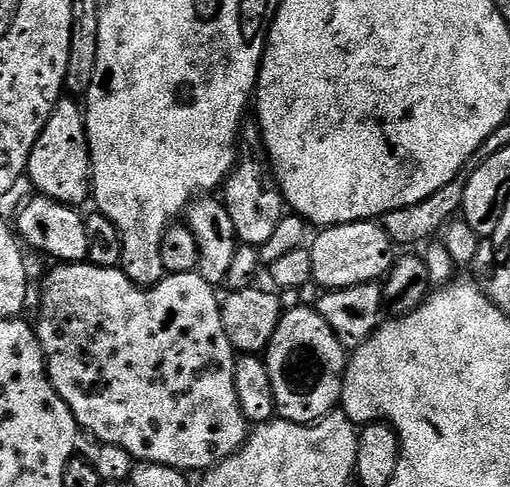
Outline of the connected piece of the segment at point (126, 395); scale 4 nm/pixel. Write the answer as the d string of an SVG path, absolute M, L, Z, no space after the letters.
M60 263L44 277L44 286L40 289L40 318L34 321L36 337L44 352L44 363L48 366L48 378L58 391L58 395L70 407L76 424L85 434L93 433L97 442L114 447L122 447L137 462L158 463L159 465L175 465L185 471L200 469L207 471L221 463L248 442L250 422L242 415L242 407L238 407L238 391L234 389L234 371L236 370L237 349L232 346L232 338L228 337L223 326L221 298L216 298L217 286L206 283L199 271L194 273L173 273L166 275L158 284L151 287L136 285L125 275L123 268L107 269L91 263Z

